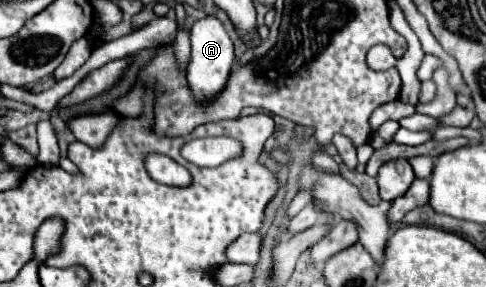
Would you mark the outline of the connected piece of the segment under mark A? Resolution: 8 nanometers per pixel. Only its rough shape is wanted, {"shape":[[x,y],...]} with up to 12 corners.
{"shape":[[215,16],[191,28],[187,80],[197,100],[223,88],[233,40]]}

